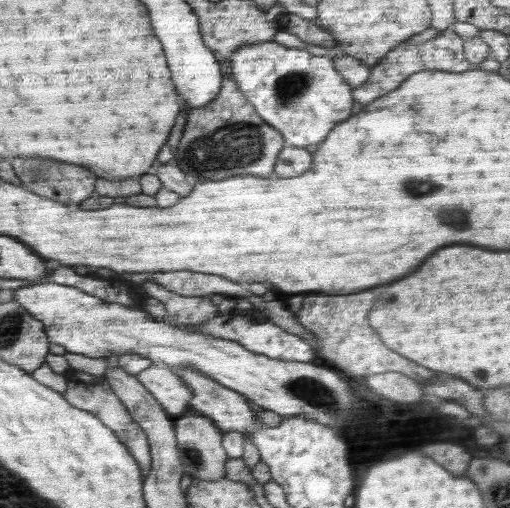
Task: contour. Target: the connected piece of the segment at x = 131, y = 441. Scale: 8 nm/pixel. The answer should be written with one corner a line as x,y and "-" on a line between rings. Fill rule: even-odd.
72,369
65,373
64,377
67,380
67,390
62,393
65,400
75,408
90,412
99,418
118,437
118,440
126,446
131,455
133,455
133,458
139,463
142,477
146,480
152,465
150,444
142,429
131,418
131,414
127,412
125,405
119,400
119,396
111,390
111,384
107,382
107,378
104,375
95,376

